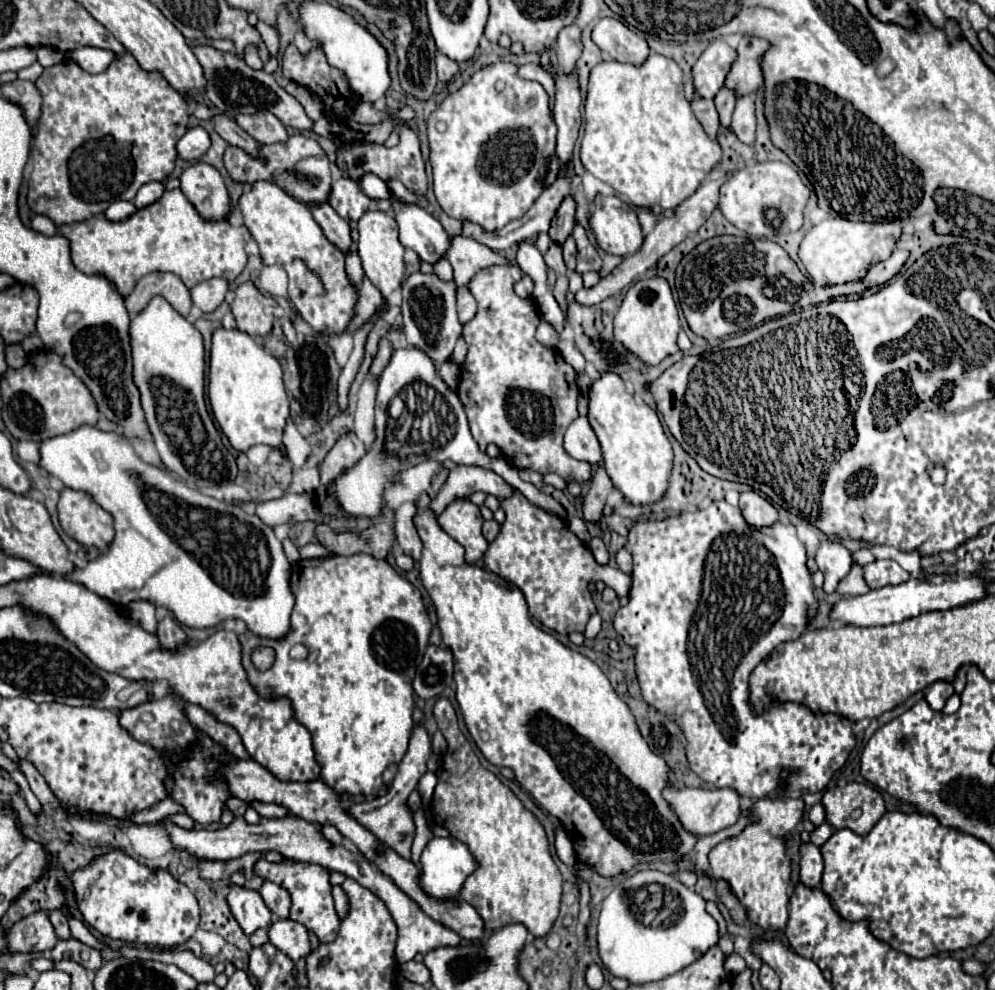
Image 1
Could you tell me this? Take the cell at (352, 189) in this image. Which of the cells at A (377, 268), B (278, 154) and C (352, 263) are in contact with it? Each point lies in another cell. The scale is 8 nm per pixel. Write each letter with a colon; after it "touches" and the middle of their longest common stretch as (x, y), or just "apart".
A: touches (363, 214)
B: touches (331, 189)
C: apart

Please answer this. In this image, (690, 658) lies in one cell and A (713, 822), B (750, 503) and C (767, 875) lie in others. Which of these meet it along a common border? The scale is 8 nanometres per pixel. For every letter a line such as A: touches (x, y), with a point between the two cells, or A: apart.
A: touches (725, 787)
B: touches (756, 527)
C: touches (776, 798)

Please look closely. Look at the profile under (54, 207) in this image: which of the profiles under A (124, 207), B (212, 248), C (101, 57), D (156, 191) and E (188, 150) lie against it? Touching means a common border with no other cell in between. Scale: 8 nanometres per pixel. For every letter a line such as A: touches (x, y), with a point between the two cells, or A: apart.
A: touches (115, 201)
B: touches (80, 220)
C: touches (86, 70)
D: touches (145, 184)
E: touches (177, 143)

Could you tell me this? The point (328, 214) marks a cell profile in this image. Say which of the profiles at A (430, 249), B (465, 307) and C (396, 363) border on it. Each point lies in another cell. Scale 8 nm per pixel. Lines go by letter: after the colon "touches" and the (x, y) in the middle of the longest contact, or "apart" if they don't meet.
A: apart
B: apart
C: apart

